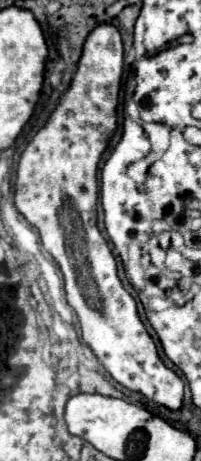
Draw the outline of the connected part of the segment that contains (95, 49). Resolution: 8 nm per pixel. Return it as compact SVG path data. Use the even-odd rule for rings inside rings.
M102 24L96 26L86 44L84 54L78 62L78 70L72 78L72 86L62 96L58 108L52 112L48 124L30 140L28 148L22 152L16 172L16 208L18 212L40 232L44 248L54 256L58 262L64 280L66 280L66 298L72 308L73 323L81 328L81 345L84 351L92 351L100 363L100 368L110 374L117 389L119 384L128 390L142 392L146 398L150 398L156 404L162 404L170 410L178 410L182 406L182 394L184 384L176 376L174 370L166 368L164 362L158 356L156 344L152 336L148 334L146 326L138 318L136 302L126 292L118 278L118 266L116 258L108 248L108 242L98 230L96 224L96 202L98 202L98 164L102 154L108 148L110 138L114 136L118 128L118 92L120 92L120 80L122 80L122 38L120 32L114 26Z

